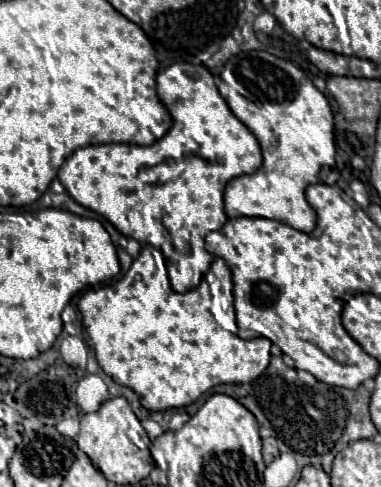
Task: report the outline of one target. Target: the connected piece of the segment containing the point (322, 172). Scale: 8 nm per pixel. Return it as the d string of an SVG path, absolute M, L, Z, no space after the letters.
M264 50L232 56L218 76L218 90L232 114L258 138L264 154L258 172L228 182L224 190L226 216L262 216L312 232L316 212L306 202L304 190L310 184L324 182L336 164L334 118L328 100L298 66Z

